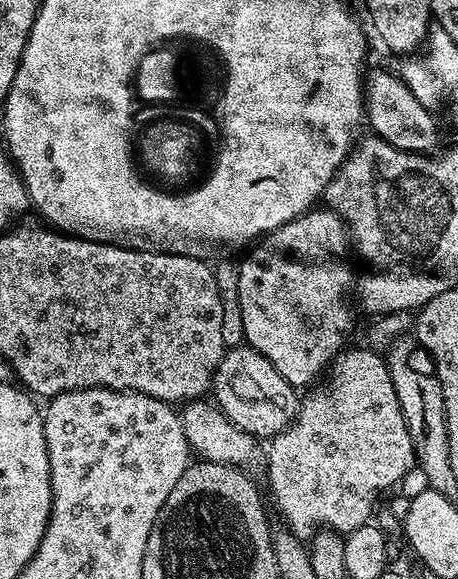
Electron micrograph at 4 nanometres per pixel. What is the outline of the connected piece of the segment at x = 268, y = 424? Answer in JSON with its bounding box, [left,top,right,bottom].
[211,346,300,438]

